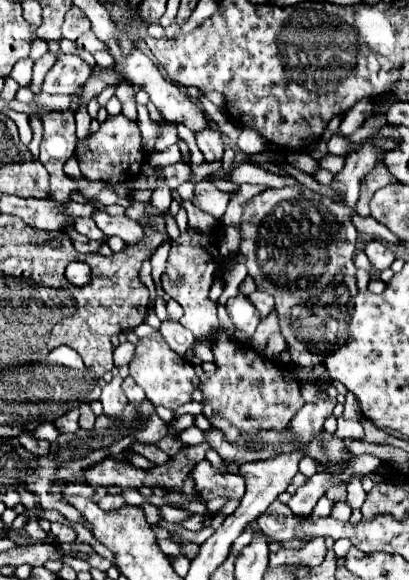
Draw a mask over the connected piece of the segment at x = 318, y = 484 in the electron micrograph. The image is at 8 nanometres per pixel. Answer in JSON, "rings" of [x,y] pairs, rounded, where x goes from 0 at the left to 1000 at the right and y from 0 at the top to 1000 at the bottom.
{"rings":[[[778,814],[768,817],[738,841],[724,845],[724,852],[709,859],[704,866],[704,876],[714,879],[714,886],[743,893],[763,883],[768,869],[778,866],[778,859],[792,852],[797,841],[812,838],[812,831],[831,831],[836,828],[822,821],[822,817],[802,817],[802,814]]]}

